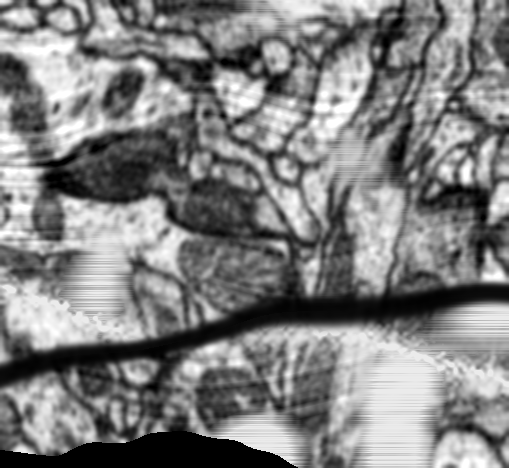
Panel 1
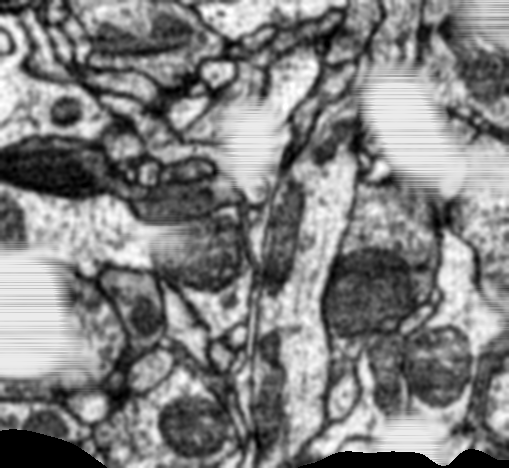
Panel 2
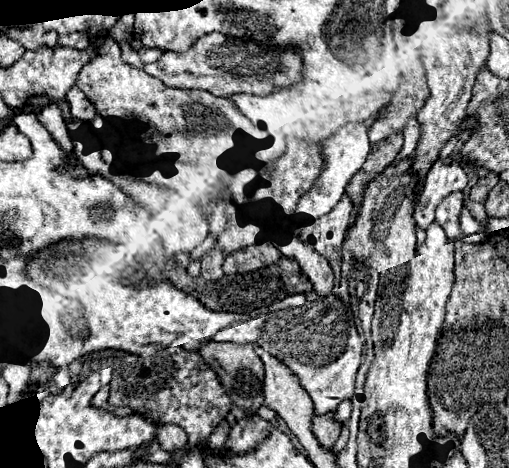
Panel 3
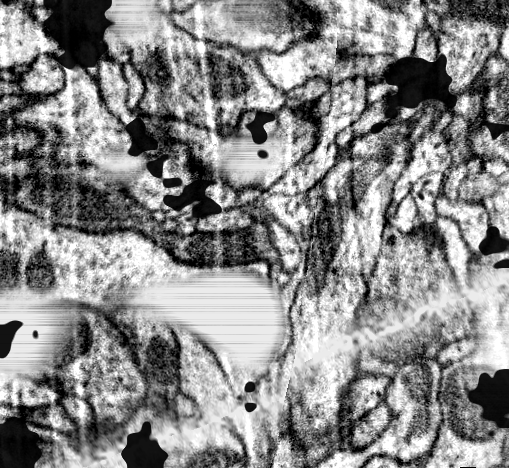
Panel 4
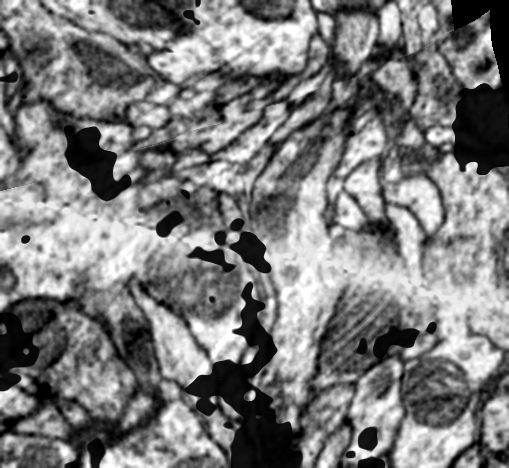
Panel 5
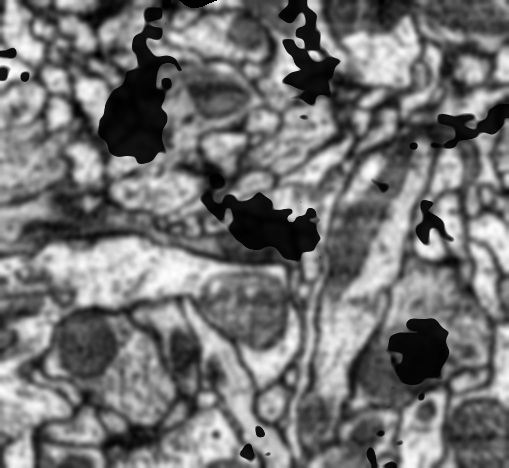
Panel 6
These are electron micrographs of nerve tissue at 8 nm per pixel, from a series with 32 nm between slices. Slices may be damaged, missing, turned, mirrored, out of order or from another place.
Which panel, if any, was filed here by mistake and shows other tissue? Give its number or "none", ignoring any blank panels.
none

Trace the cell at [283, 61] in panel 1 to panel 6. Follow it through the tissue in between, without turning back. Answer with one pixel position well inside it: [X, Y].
[259, 122]

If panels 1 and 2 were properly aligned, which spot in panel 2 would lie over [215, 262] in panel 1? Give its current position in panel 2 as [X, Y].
[181, 248]

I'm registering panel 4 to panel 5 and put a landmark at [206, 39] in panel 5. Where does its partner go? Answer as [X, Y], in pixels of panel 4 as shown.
[323, 40]

